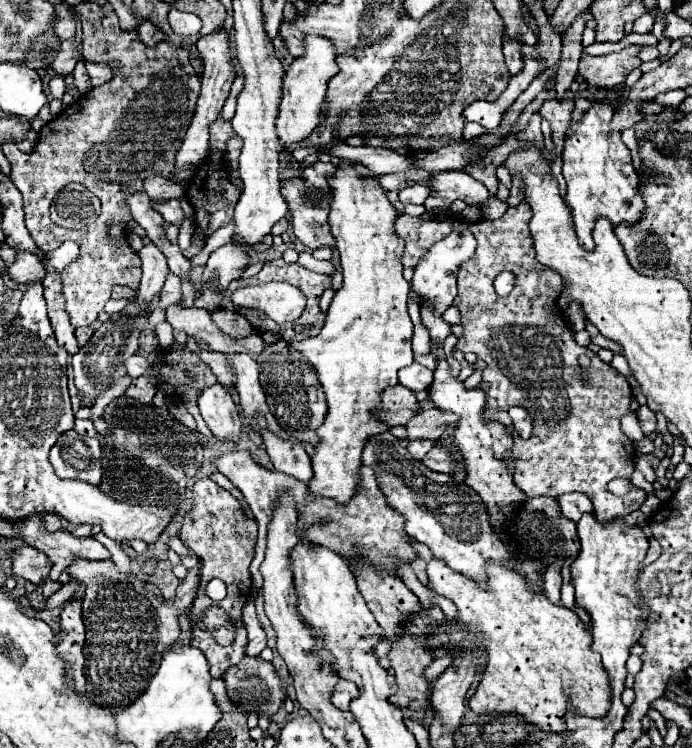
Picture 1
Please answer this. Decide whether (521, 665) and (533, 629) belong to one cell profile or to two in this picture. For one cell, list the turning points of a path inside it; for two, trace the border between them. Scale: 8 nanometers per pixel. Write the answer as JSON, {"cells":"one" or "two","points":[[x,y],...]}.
{"cells":"one","points":[[516,646]]}

